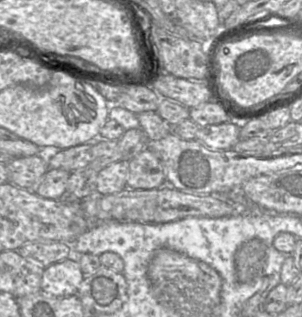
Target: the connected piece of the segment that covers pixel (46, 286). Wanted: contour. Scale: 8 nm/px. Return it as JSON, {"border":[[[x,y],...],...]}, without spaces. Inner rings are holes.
{"border":[[[78,256],[56,262],[44,268],[40,291],[55,297],[76,295],[84,278]]]}

